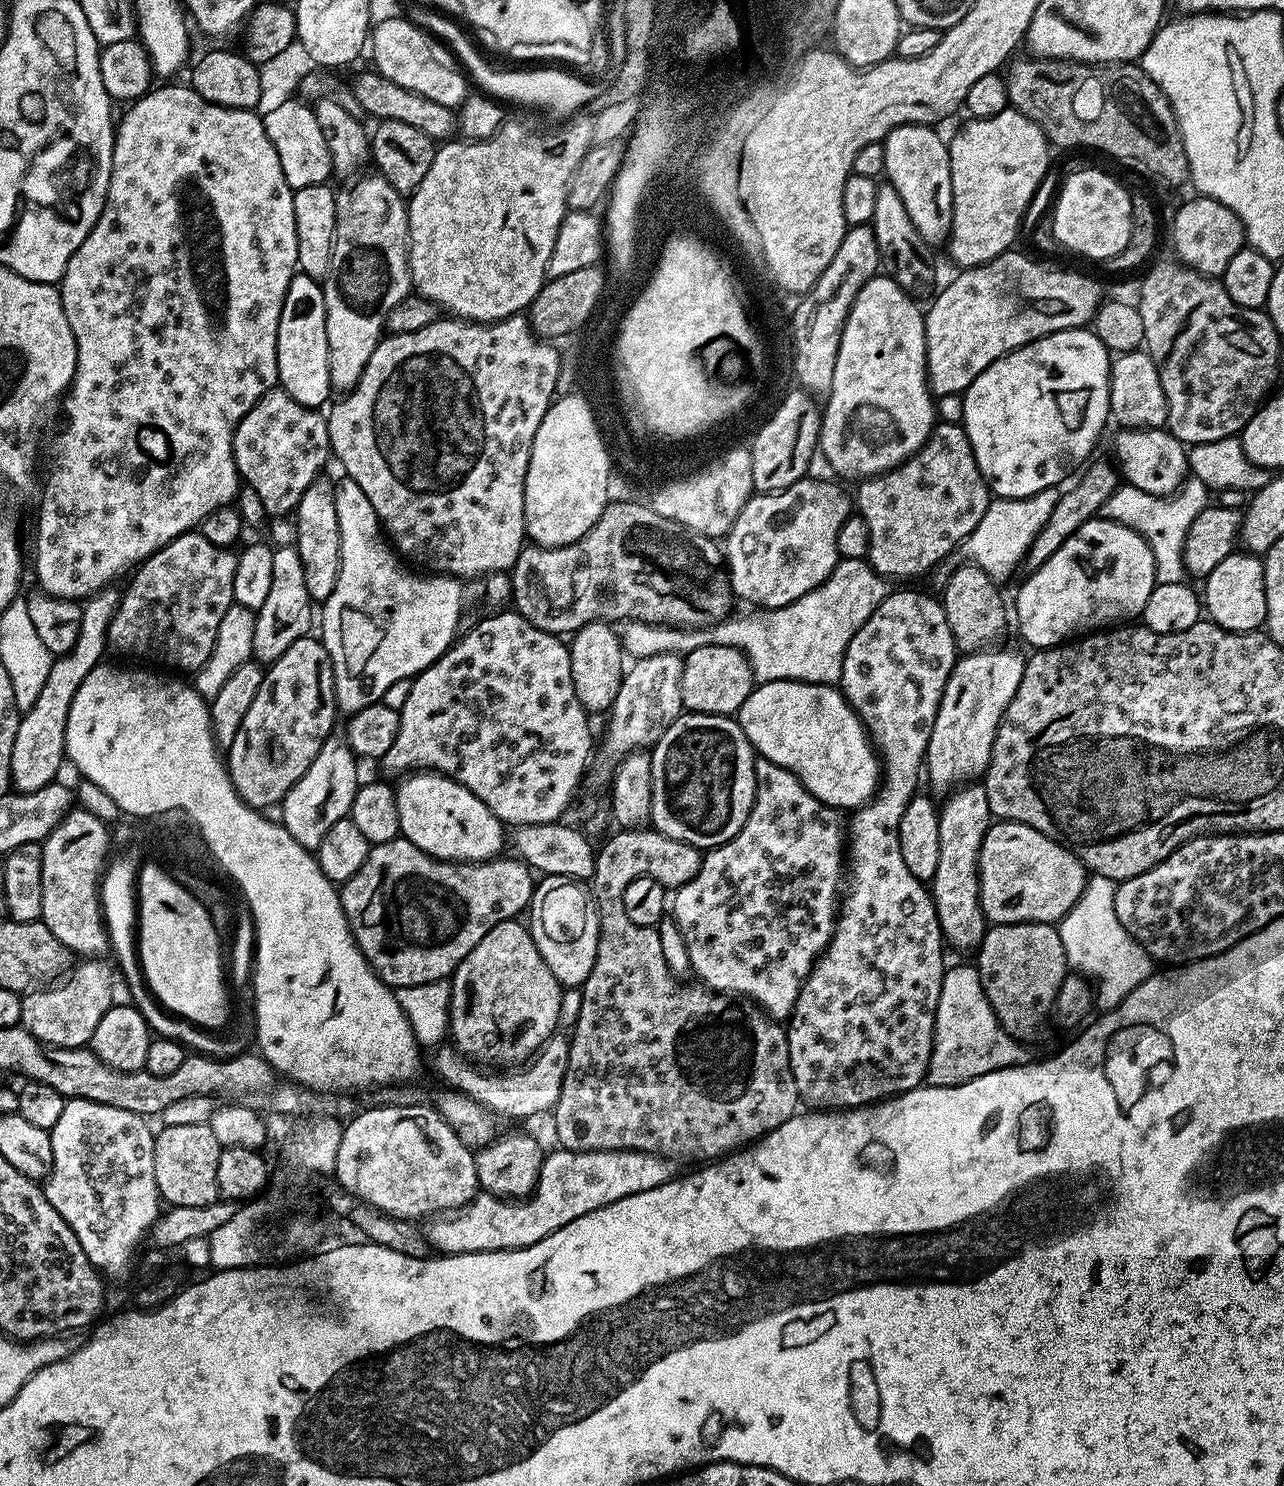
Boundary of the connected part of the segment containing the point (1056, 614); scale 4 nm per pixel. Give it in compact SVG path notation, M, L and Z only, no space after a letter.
M1093 518L1085 522L1074 534L1070 534L1050 554L1041 568L1029 571L1024 585L1016 592L1014 620L1020 623L1020 632L1033 649L1055 648L1057 644L1071 641L1109 626L1132 620L1143 613L1146 598L1156 588L1156 567L1150 546L1138 533L1113 520Z

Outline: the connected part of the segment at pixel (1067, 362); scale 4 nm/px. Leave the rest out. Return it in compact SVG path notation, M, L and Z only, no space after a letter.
M1087 327L1067 328L1015 348L986 366L986 370L982 370L982 374L970 382L970 386L962 393L962 423L970 438L978 470L993 497L1026 499L1047 488L1062 485L1072 471L1075 473L1089 463L1088 455L1095 450L1104 427L1110 424L1111 369L1108 348L1096 337L1095 332Z

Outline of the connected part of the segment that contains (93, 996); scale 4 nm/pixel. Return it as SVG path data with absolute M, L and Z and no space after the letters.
M100 958L85 959L71 969L63 982L27 993L22 999L20 1024L44 1044L53 1044L59 1048L91 1045L94 1030L98 1030L98 1022L102 1022L102 1014L114 1007L112 972L104 962Z

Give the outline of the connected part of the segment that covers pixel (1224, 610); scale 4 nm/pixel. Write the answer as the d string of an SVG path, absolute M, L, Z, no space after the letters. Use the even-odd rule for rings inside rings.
M1247 550L1231 552L1208 576L1203 577L1202 608L1207 619L1231 632L1254 632L1266 624L1264 561Z

